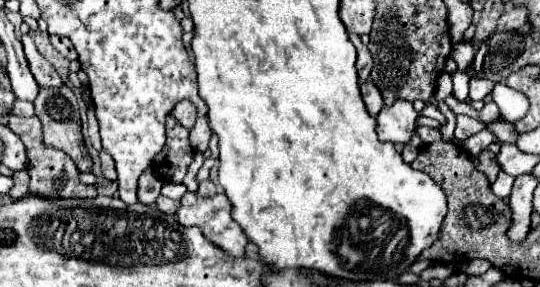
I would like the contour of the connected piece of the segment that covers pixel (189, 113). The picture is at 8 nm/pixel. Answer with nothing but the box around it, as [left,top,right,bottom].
[172,101,196,129]

